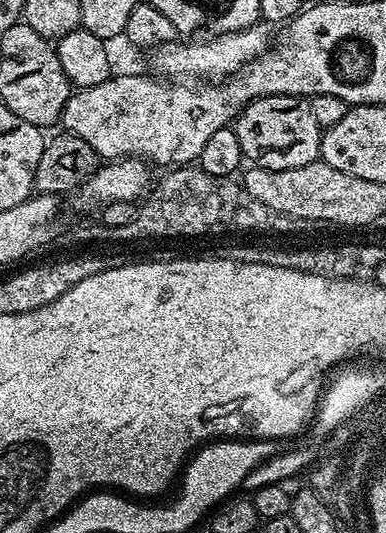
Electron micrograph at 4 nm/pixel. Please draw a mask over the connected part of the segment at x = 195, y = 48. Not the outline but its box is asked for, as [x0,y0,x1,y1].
[153,21,271,81]

